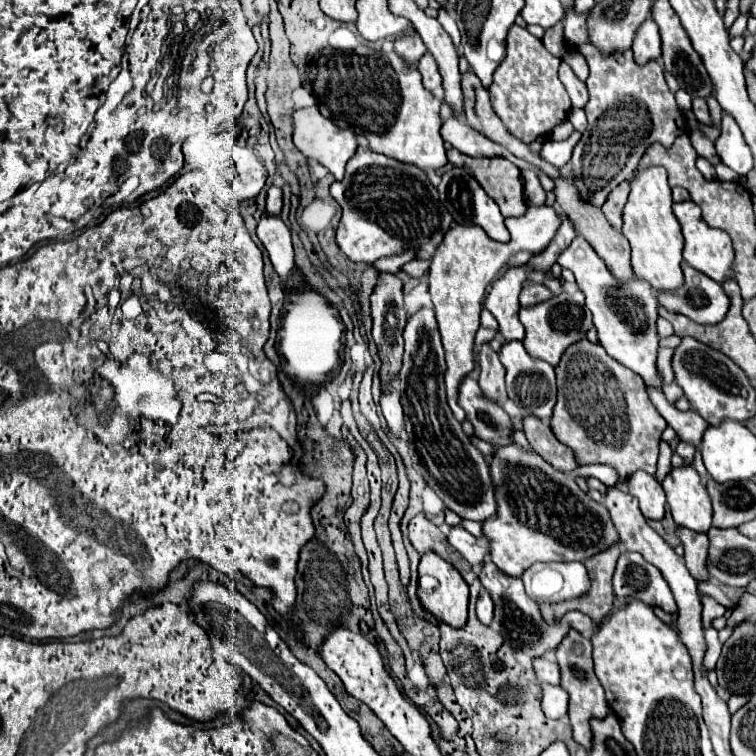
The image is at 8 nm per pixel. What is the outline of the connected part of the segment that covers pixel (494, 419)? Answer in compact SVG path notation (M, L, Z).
M465 376L465 380L461 382L459 404L465 410L467 420L473 424L477 438L487 440L491 444L509 442L509 434L513 430L509 414L483 396L473 376Z

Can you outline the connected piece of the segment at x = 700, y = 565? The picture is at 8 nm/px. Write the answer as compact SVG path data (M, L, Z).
M677 526L677 536L685 548L685 564L695 580L707 580L707 570L705 570L705 558L707 558L707 548L709 540L705 532L689 532L689 528Z

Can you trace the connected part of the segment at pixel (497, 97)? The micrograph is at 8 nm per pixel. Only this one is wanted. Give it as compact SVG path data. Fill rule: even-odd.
M517 24L507 34L507 56L493 74L489 96L495 114L503 120L505 128L521 142L531 144L537 136L549 134L555 126L567 120L571 112L571 100L565 86L557 78L561 58L549 54L539 38L529 34L527 28Z

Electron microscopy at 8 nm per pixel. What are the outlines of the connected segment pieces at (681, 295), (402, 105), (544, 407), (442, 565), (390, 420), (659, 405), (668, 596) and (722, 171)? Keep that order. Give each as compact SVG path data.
M683 262L685 284L675 294L657 294L659 304L669 312L681 312L699 324L717 324L725 318L729 310L729 298L721 284L709 280L703 272L697 272L687 262Z
M361 38L359 46L355 50L347 50L347 52L325 48L307 58L307 68L309 68L307 74L313 74L313 76L309 76L309 80L311 80L309 84L313 84L313 94L315 94L321 114L325 118L333 120L337 126L343 124L343 128L349 128L355 134L363 134L373 152L385 154L385 156L395 158L405 164L413 164L425 172L439 170L447 164L443 138L439 134L441 100L437 100L429 90L423 88L419 72L405 68L405 62L393 52L391 38L385 38L379 42L367 42Z
M511 340L511 342L505 342L499 350L499 360L501 364L505 366L507 370L507 376L505 376L505 382L507 382L507 392L509 392L509 398L527 410L527 414L531 416L537 416L541 420L549 420L551 418L551 412L553 412L553 406L555 406L555 396L557 396L557 388L555 388L555 372L553 372L553 366L543 362L543 360L537 360L537 358L531 358L523 344L519 340Z
M427 552L421 556L419 562L418 596L421 596L421 604L427 612L431 612L435 618L439 618L443 624L449 624L453 628L463 628L467 622L467 602L469 602L469 588L465 584L465 580L461 578L461 574L447 564L445 560L441 560L437 554Z
M391 388L389 394L381 394L381 410L383 410L383 416L387 420L387 426L391 430L393 436L399 436L401 434L401 424L403 424L403 408L401 408L401 402L399 402L399 394L395 388Z
M647 386L647 394L651 398L651 402L655 404L655 408L665 416L667 424L677 432L677 436L683 440L683 442L689 442L695 446L695 450L699 448L701 444L701 436L705 432L705 428L709 426L697 412L693 410L687 410L687 412L681 412L677 410L673 404L669 404L667 400L663 400L663 392L659 388L653 388L653 386Z
M623 552L619 556L613 590L619 598L635 598L649 606L661 606L665 612L677 610L669 584L665 584L659 568L653 568L653 564L637 552Z
M719 162L717 166L715 166L715 172L717 172L717 178L719 180L727 180L727 182L737 182L739 180L739 176L737 176L737 172L733 172L729 166L725 166L723 162Z

